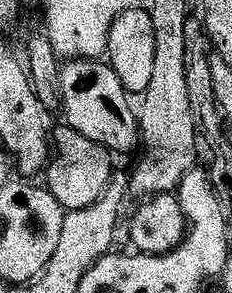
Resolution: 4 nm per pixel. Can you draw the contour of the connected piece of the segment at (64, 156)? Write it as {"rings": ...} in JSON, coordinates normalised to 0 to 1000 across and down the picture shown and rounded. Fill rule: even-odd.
{"rings":[[[259,430],[228,451],[228,529],[194,577],[194,635],[289,724],[366,717],[366,703],[401,703],[453,662],[487,597],[478,546],[483,522],[440,491],[366,471],[366,457],[332,457],[332,444]]]}

